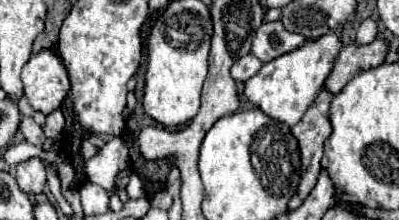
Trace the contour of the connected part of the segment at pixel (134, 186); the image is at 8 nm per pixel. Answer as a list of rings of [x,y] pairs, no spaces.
[[[131,174],[129,186],[127,186],[127,194],[129,194],[129,198],[133,198],[133,200],[145,198],[145,188],[143,188],[143,182],[139,180],[137,174]]]

